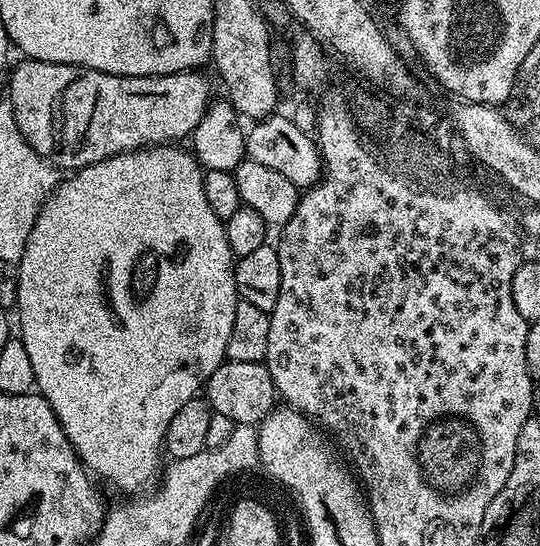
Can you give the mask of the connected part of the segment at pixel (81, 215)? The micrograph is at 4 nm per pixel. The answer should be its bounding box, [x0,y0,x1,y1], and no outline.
[17,143,240,492]

